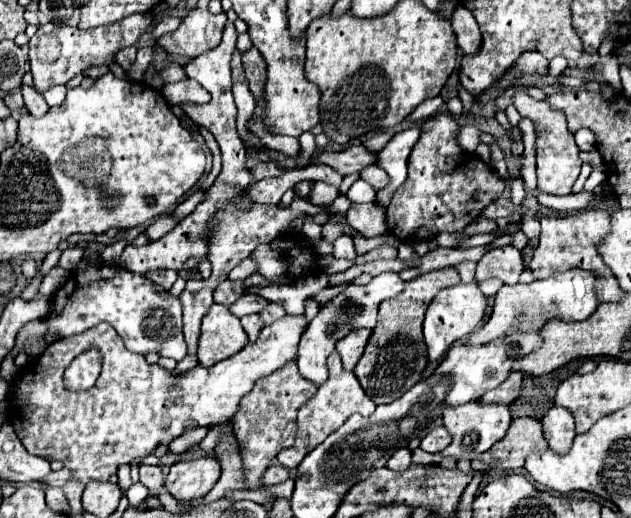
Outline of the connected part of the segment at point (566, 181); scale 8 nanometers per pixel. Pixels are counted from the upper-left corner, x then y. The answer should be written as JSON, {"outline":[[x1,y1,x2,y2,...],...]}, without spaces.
{"outline":[[521,88,515,90,513,104,523,118,529,118,535,124,537,131,535,144,535,148,537,148,537,188,543,192,549,192,549,194,557,194,557,196,569,194,573,188,573,182,577,180,577,176,581,172,583,162,579,158,579,148,575,144,574,135,567,128,565,114,561,110,551,108,547,102,539,102,539,100,531,98]]}

